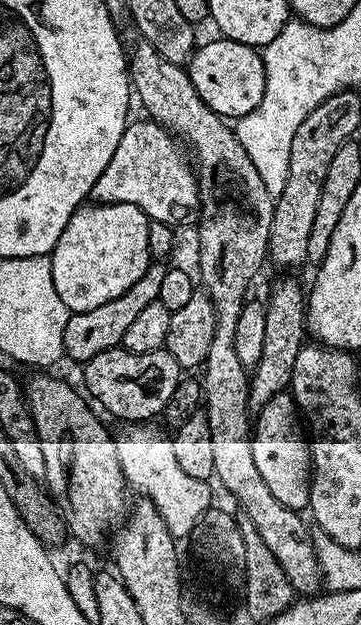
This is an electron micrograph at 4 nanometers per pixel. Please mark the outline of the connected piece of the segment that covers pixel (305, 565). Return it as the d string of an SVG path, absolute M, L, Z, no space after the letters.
M135 39L129 45L129 84L134 96L139 96L143 109L150 120L157 122L162 129L166 129L172 137L178 139L189 150L190 160L197 174L199 183L199 199L201 212L197 218L199 225L199 273L198 280L203 280L202 288L210 297L215 308L215 334L213 343L209 343L209 355L201 366L202 384L202 412L207 414L209 435L213 435L213 467L215 477L229 492L235 496L239 509L257 527L261 539L269 546L269 551L285 567L285 575L289 575L289 583L299 595L315 595L321 589L321 574L319 557L312 541L312 530L307 530L308 522L302 521L300 514L294 509L285 507L277 499L273 499L273 491L261 479L261 471L257 471L257 463L253 463L253 414L249 407L249 370L237 359L237 351L233 347L233 331L237 331L237 315L241 315L243 302L248 296L247 288L251 280L259 273L263 261L268 260L267 244L271 238L271 224L275 202L265 191L265 183L261 183L261 175L257 175L257 167L253 167L253 159L241 147L234 128L218 113L214 113L208 105L203 104L193 83L189 79L186 68L182 65L169 63L169 59L161 59L157 51L149 42Z

